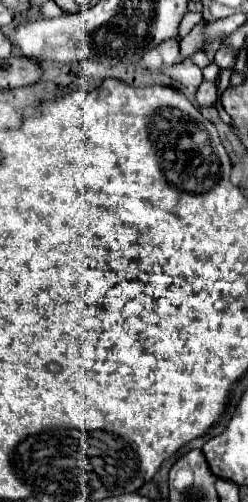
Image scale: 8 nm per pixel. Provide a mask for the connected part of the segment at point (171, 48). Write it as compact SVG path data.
M169 40L169 42L165 42L165 44L159 44L157 50L159 50L165 66L173 66L173 64L179 64L179 62L185 60L185 58L181 56L181 52L179 52L179 42L177 42L177 40Z

